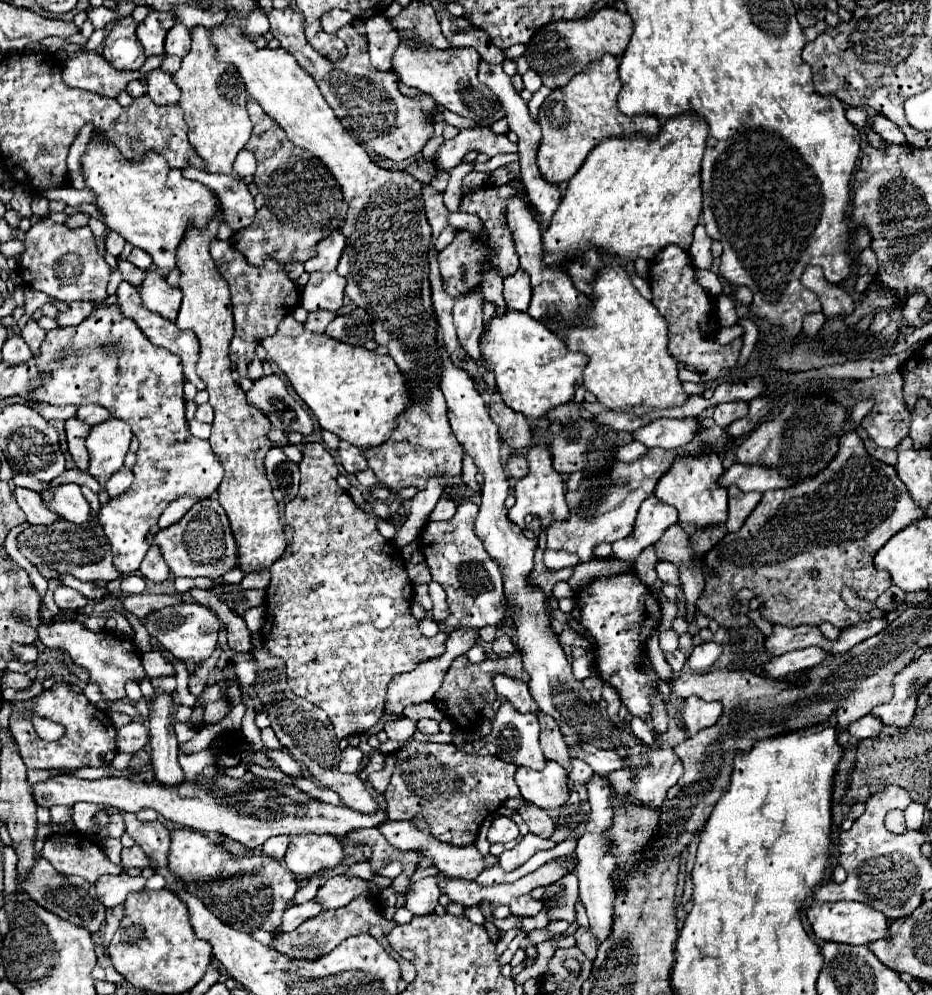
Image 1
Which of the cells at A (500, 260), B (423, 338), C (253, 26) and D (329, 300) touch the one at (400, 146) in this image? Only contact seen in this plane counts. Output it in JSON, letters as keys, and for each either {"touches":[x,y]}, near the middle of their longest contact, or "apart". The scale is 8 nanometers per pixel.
{"A":"apart","B":{"touches":[321,94]},"C":{"touches":[268,19]},"D":"apart"}

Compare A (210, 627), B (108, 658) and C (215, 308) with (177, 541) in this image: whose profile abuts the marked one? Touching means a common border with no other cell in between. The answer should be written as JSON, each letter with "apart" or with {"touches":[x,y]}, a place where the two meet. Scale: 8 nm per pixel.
{"A":"apart","B":"apart","C":{"touches":[231,530]}}

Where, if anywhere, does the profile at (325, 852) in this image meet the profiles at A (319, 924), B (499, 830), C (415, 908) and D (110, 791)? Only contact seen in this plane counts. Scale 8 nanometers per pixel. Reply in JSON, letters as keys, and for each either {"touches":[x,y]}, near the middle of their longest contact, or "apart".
{"A":"apart","B":"apart","C":"apart","D":{"touches":[319,834]}}

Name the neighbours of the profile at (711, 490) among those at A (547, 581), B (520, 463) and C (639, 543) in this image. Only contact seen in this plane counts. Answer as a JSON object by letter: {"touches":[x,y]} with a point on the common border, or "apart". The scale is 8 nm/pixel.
{"A":"apart","B":"apart","C":{"touches":[668,504]}}

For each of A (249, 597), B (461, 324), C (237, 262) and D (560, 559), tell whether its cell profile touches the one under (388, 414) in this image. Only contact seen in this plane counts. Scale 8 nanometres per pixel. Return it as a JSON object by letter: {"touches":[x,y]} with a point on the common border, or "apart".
{"A":"apart","B":"apart","C":{"touches":[276,328]},"D":"apart"}

